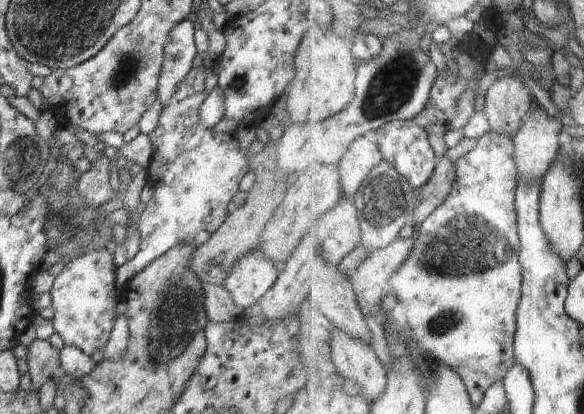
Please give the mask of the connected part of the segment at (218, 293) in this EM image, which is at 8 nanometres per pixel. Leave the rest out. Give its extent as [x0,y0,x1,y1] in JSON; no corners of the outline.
[202,282,248,324]

